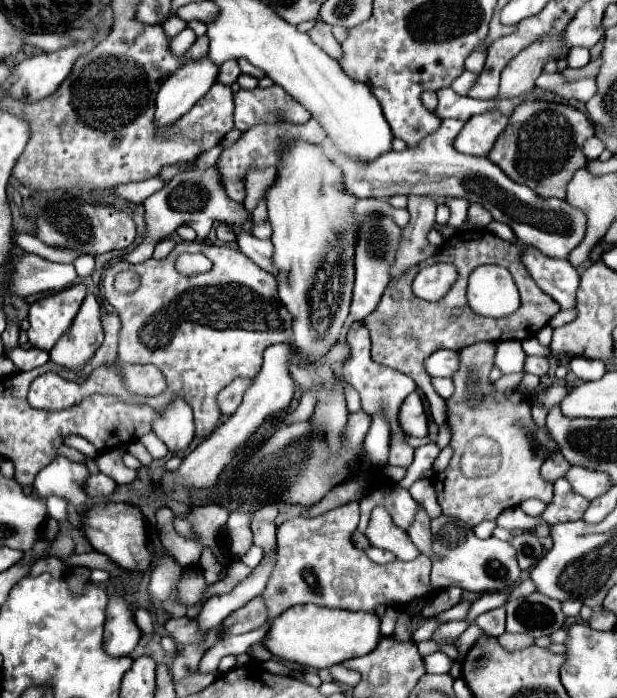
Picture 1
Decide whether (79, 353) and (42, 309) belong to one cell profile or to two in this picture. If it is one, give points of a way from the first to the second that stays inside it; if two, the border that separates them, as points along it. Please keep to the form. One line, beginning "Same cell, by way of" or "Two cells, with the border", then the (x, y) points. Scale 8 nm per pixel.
Two cells, with the border (50, 352), (57, 343), (57, 340), (71, 327), (83, 300), (86, 298), (86, 293), (88, 293)

